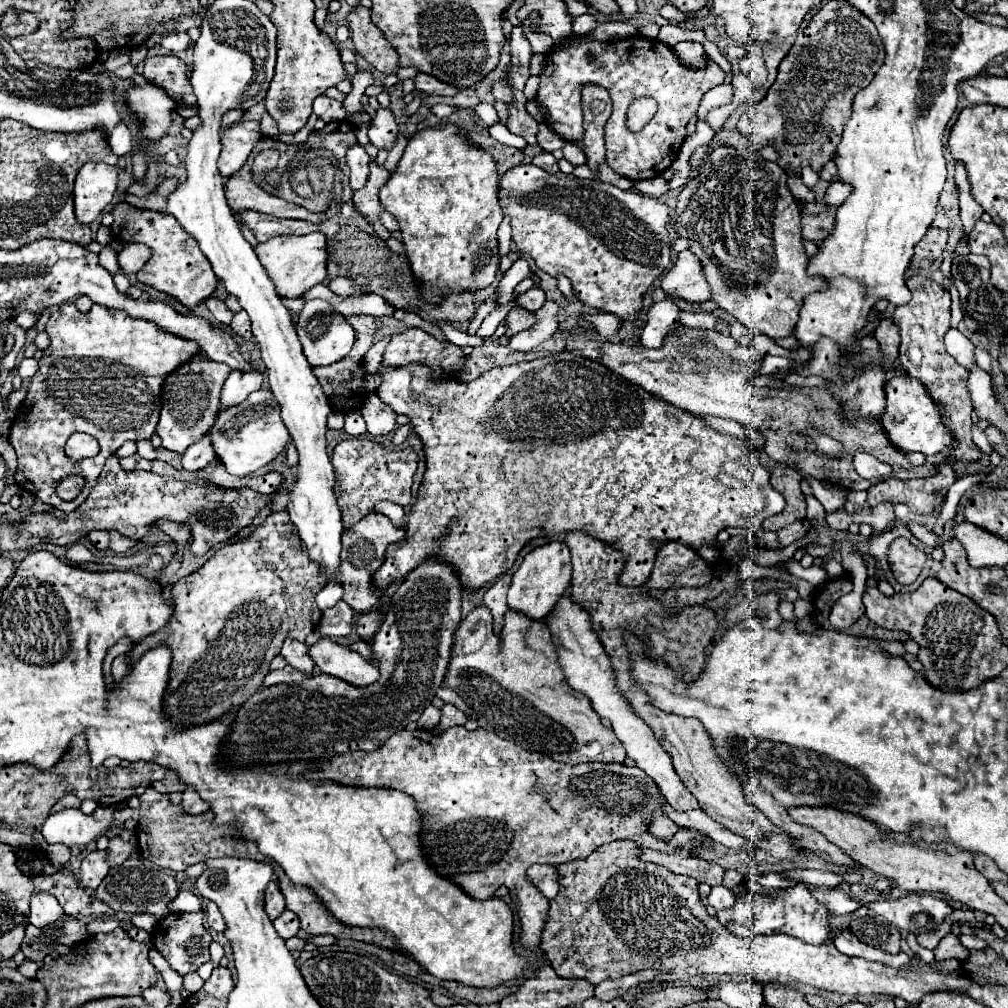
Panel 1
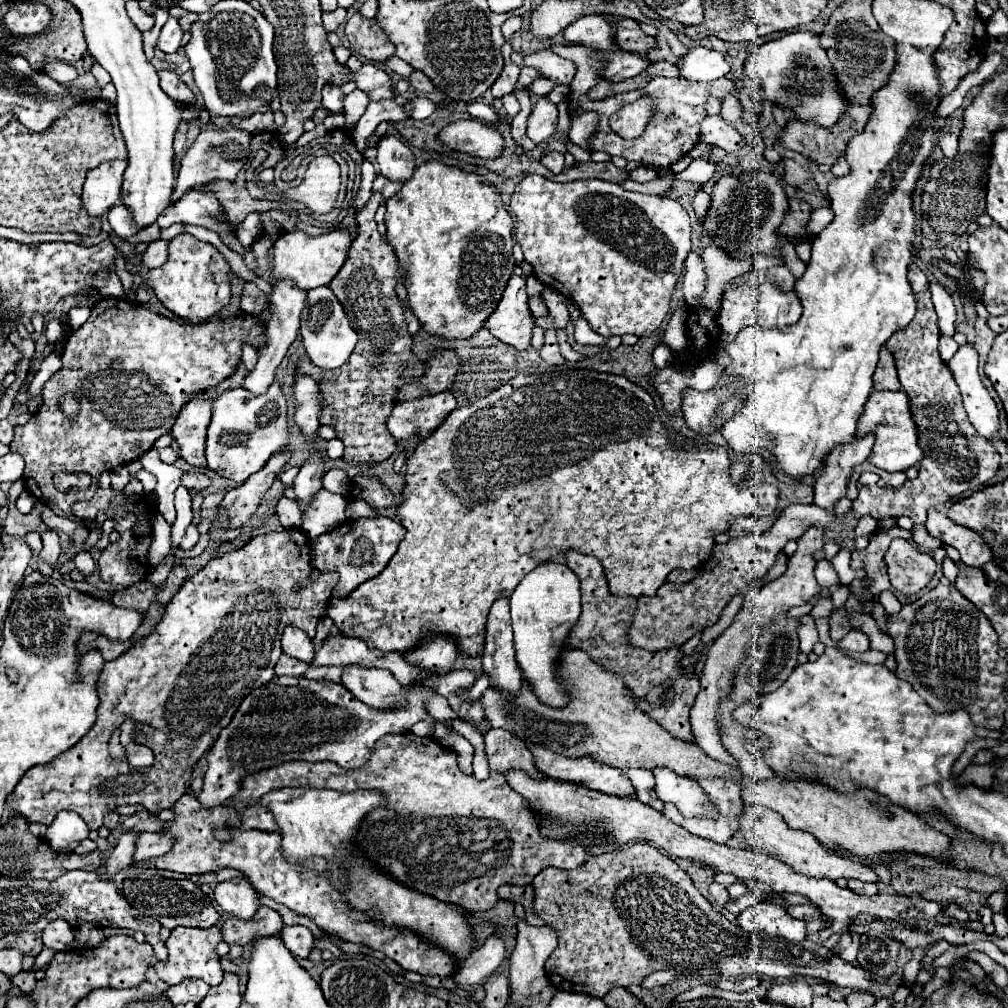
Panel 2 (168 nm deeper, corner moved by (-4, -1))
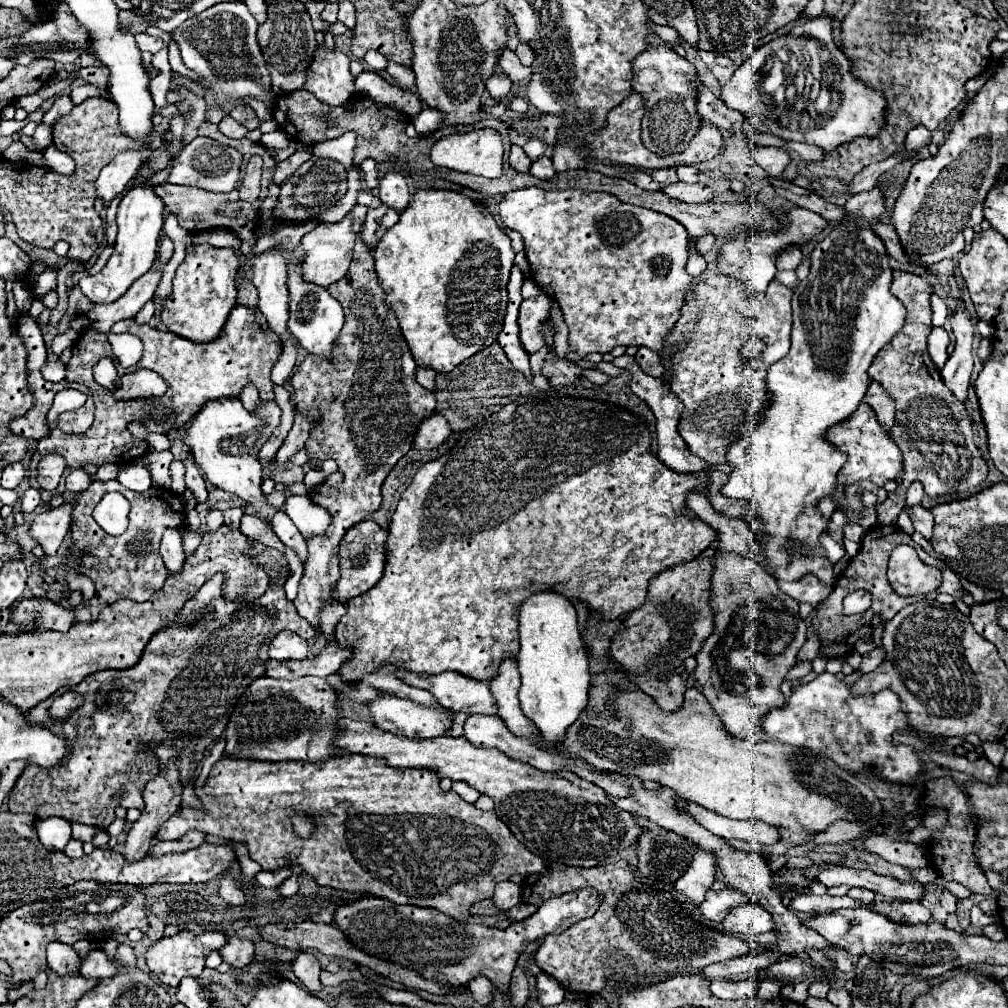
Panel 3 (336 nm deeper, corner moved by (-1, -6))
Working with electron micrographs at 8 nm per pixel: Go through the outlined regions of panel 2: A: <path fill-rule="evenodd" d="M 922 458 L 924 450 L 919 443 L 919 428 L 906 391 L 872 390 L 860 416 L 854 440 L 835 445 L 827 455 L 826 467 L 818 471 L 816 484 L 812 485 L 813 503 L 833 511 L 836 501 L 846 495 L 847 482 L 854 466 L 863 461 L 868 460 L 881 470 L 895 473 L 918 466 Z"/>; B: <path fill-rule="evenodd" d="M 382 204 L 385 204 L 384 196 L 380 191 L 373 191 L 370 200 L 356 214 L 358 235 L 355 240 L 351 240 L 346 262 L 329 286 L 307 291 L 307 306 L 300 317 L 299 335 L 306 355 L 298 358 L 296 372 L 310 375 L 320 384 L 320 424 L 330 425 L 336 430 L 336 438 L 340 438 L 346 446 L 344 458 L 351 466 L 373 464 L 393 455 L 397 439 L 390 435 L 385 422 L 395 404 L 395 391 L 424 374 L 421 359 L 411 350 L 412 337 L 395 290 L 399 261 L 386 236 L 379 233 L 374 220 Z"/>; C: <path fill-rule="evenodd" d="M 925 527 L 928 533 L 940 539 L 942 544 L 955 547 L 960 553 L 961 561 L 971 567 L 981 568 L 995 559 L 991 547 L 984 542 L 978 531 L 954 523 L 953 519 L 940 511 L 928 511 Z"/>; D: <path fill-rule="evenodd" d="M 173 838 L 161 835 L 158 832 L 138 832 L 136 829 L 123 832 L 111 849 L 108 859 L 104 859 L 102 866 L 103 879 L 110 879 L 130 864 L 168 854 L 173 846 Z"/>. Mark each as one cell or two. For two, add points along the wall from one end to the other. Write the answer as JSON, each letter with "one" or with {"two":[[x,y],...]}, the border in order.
{"A":{"two":[[856,435],[869,432],[874,435],[873,445],[867,456],[868,459]]},"B":{"two":[[329,286],[357,333],[357,342],[347,361],[335,368],[321,368],[306,354]]},"C":"one","D":{"two":[[138,832],[133,841],[134,849],[131,857],[133,863]]}}

